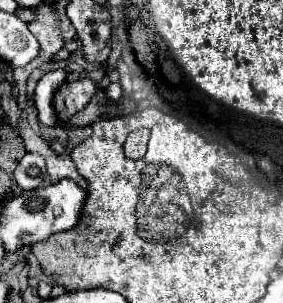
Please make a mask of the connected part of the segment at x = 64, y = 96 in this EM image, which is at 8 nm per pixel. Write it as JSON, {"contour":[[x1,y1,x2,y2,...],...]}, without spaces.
{"contour":[[75,80,75,82,65,82,53,100,53,106,57,110,57,118,60,123,67,122,73,114,83,110,95,94,97,86,91,80]]}

